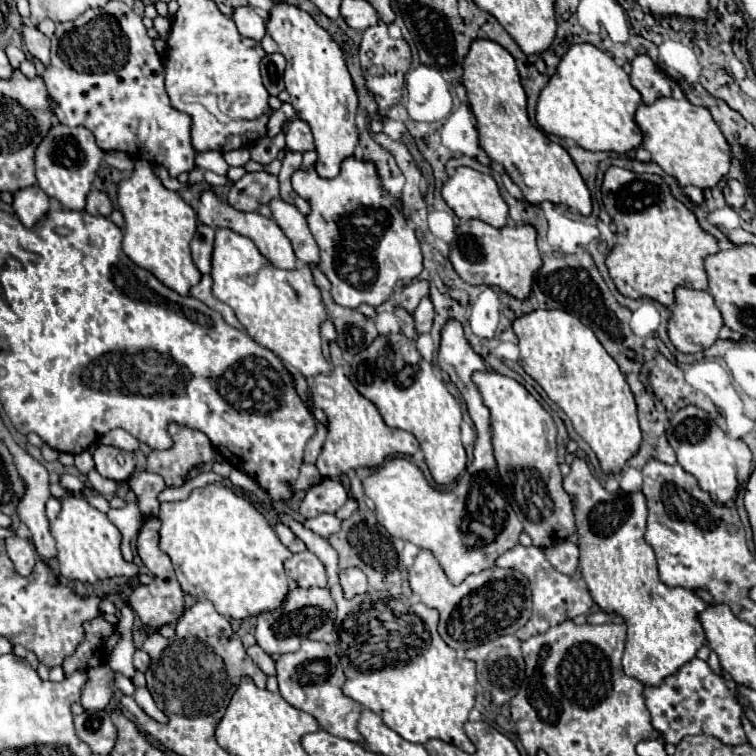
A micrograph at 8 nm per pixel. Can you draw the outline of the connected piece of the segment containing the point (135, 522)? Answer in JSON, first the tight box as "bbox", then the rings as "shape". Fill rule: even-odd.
{"bbox":[107,492,143,562],"shape":[[[127,492],[125,496],[125,506],[119,508],[119,510],[109,510],[107,512],[109,520],[121,530],[121,552],[123,558],[127,562],[133,560],[133,554],[129,550],[129,542],[131,538],[135,538],[139,534],[139,528],[143,526],[143,516],[139,514],[139,508],[137,508],[137,498],[133,496],[133,492]]]}

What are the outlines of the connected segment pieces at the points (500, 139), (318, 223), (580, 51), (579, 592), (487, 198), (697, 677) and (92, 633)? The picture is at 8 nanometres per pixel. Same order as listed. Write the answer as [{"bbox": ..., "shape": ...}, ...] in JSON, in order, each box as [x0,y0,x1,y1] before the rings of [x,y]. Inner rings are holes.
[{"bbox":[463,40,591,214],"shape":[[[473,40],[463,60],[463,86],[467,90],[469,108],[477,122],[479,144],[495,162],[511,162],[529,188],[529,204],[553,202],[567,204],[571,210],[591,214],[591,194],[573,164],[567,150],[551,142],[537,126],[529,122],[527,98],[521,86],[513,56],[493,40]]]},{"bbox":[293,158,423,308],"shape":[[[347,158],[341,164],[339,176],[331,180],[319,178],[315,170],[305,172],[301,168],[293,174],[293,188],[299,196],[311,202],[311,214],[307,216],[307,224],[321,252],[317,266],[321,268],[321,272],[329,278],[333,286],[331,296],[335,304],[345,306],[345,308],[355,308],[363,302],[369,306],[379,306],[387,302],[397,280],[413,280],[421,274],[423,256],[421,256],[419,240],[413,228],[409,228],[407,220],[403,220],[401,202],[383,194],[373,162],[367,162],[367,160],[359,162],[355,158]]]},{"bbox":[535,44,641,152],"shape":[[[575,44],[561,58],[557,72],[549,78],[537,100],[535,120],[543,132],[571,138],[591,152],[631,152],[641,146],[641,130],[635,124],[635,110],[641,94],[631,86],[629,76],[615,60],[593,44]]]},{"bbox":[495,544,593,640],"shape":[[[517,544],[509,552],[501,554],[495,560],[495,564],[499,568],[519,570],[529,580],[529,586],[531,586],[531,594],[533,594],[533,616],[529,618],[529,624],[525,624],[525,628],[519,628],[515,632],[515,636],[519,640],[527,640],[531,636],[537,636],[541,632],[547,632],[551,626],[557,626],[557,624],[561,624],[565,620],[573,620],[575,616],[587,614],[591,610],[591,606],[593,606],[593,600],[591,600],[587,588],[583,584],[579,584],[577,580],[573,580],[571,576],[557,572],[549,564],[549,560],[545,558],[545,554],[543,554],[541,548]]]},{"bbox":[441,166,509,228],"shape":[[[459,166],[455,170],[455,174],[443,184],[441,188],[441,196],[443,200],[449,204],[449,208],[461,218],[461,220],[483,220],[495,228],[501,228],[507,224],[507,214],[509,214],[509,208],[505,204],[505,200],[501,198],[499,194],[499,188],[495,184],[495,180],[489,176],[489,174],[481,174],[473,168],[465,168],[465,166]]]},{"bbox":[645,658,747,746],"shape":[[[693,658],[679,672],[665,678],[657,688],[645,688],[645,704],[651,712],[651,726],[661,734],[665,744],[679,744],[685,736],[707,734],[715,736],[727,746],[739,746],[747,742],[741,726],[743,698],[731,680],[725,680],[711,672],[707,662]]]},{"bbox":[63,616,119,676],"shape":[[[103,616],[85,622],[83,628],[85,628],[85,640],[75,648],[73,656],[67,656],[63,662],[65,676],[73,674],[75,670],[85,670],[91,666],[105,664],[113,646],[119,640],[117,628],[105,622]]]}]

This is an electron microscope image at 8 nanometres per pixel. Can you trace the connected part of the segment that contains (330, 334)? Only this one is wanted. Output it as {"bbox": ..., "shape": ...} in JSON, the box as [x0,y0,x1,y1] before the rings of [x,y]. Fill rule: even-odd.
{"bbox":[321,318,338,362],"shape":[[[330,318],[325,320],[321,325],[321,337],[323,355],[328,362],[331,362],[329,342],[336,341],[338,338],[338,334]]]}

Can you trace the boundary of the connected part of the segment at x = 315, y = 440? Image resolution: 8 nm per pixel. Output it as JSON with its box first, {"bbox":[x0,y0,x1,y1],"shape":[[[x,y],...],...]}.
{"bbox":[303,420,327,464],"shape":[[[315,420],[315,426],[317,426],[317,432],[315,432],[315,436],[305,446],[303,462],[307,462],[307,464],[313,464],[317,460],[317,456],[319,456],[319,452],[323,448],[323,442],[325,442],[325,434],[327,434],[327,428],[323,426],[323,422]]]}

